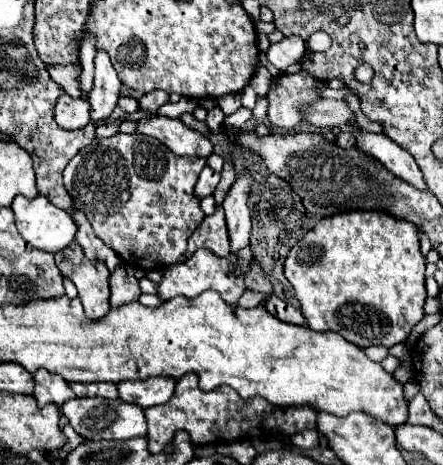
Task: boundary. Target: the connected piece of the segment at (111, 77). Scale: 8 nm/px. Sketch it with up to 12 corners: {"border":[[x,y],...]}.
{"border":[[105,50],[95,56],[95,86],[87,98],[93,124],[117,106],[121,80]]}

